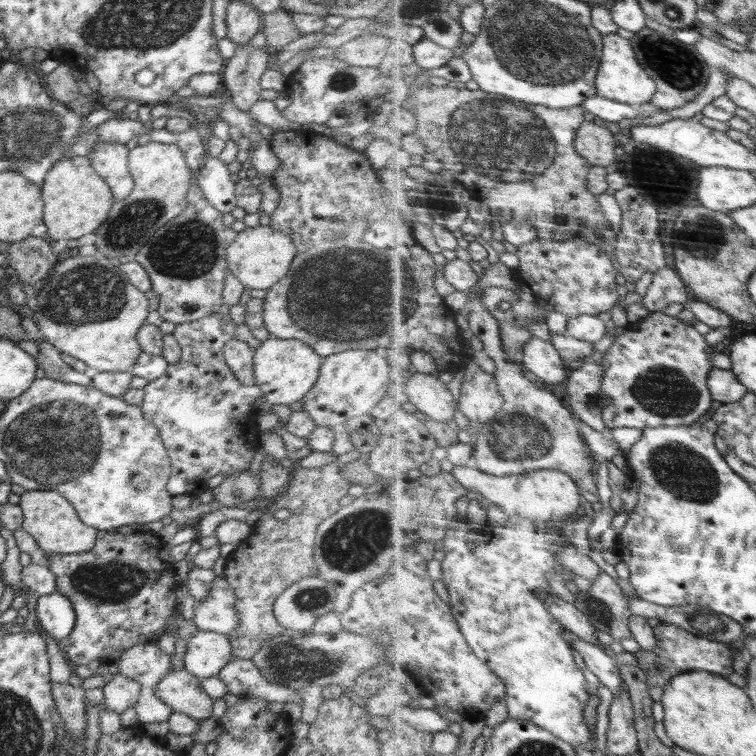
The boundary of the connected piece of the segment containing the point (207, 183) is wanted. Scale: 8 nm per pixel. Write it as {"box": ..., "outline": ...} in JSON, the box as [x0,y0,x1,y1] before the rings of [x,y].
{"box":[197,155,237,215],"outline":[[[206,155],[206,162],[197,172],[197,183],[206,200],[223,215],[229,215],[237,207],[230,170],[218,157]]]}

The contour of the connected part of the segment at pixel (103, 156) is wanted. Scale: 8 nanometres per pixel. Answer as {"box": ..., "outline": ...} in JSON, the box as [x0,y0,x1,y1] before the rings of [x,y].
{"box":[85,141,134,201],"outline":[[[98,141],[85,157],[90,160],[96,174],[110,187],[116,201],[125,199],[134,188],[128,168],[129,150],[126,145]]]}

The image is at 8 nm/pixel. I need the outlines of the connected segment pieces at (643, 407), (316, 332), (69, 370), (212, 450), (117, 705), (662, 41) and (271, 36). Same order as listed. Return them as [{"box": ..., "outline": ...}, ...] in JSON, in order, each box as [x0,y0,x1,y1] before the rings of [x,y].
[{"box":[601,311,718,429],"outline":[[[651,311],[639,321],[638,327],[626,327],[606,352],[601,389],[614,400],[612,407],[604,412],[610,429],[694,426],[714,406],[716,400],[709,387],[709,378],[716,368],[712,354],[718,351],[692,325],[676,320],[680,320],[680,316]]]},{"box":[263,125,473,374],"outline":[[[278,125],[269,142],[280,161],[278,170],[270,176],[278,189],[279,203],[270,215],[269,225],[287,234],[297,251],[289,272],[272,285],[263,298],[266,330],[274,337],[305,342],[321,357],[356,348],[404,349],[408,354],[429,352],[441,364],[438,371],[454,374],[460,368],[466,368],[473,358],[466,351],[463,330],[456,322],[457,313],[438,290],[436,282],[442,266],[434,260],[434,253],[414,238],[414,246],[408,242],[404,248],[372,248],[358,240],[366,232],[368,222],[374,220],[374,214],[390,212],[382,200],[384,184],[363,151],[337,144],[334,139],[315,131],[305,131],[301,126]]]},{"box":[35,339,91,386],"outline":[[[44,339],[35,340],[39,353],[35,356],[35,362],[39,368],[45,370],[45,376],[52,380],[59,380],[68,384],[90,386],[91,378],[85,373],[78,372],[63,361],[61,353]]]},{"box":[141,312,262,498],"outline":[[[221,312],[176,325],[171,335],[180,345],[181,357],[175,363],[170,363],[162,376],[148,381],[143,388],[141,408],[144,419],[158,430],[170,458],[172,472],[167,490],[172,497],[185,494],[198,498],[209,490],[210,478],[218,474],[228,477],[248,470],[255,453],[259,452],[260,431],[257,428],[258,413],[254,403],[261,397],[262,391],[255,384],[242,384],[226,364],[223,355],[223,346],[233,338],[235,326],[230,315]]]},{"box":[103,672,140,714],"outline":[[[120,672],[113,675],[112,680],[106,682],[103,689],[105,697],[103,707],[118,714],[132,708],[140,695],[140,683]]]},{"box":[632,27,714,110],"outline":[[[649,27],[635,33],[632,41],[640,63],[658,84],[658,92],[654,95],[652,103],[660,110],[682,108],[696,100],[708,87],[714,68],[707,62],[705,56],[696,50],[695,45],[684,44],[675,35],[664,34]]]},{"box":[262,9,304,53],"outline":[[[279,9],[270,14],[262,14],[262,32],[266,35],[267,48],[273,53],[292,44],[294,40],[304,35],[294,24],[293,18],[288,11]]]}]

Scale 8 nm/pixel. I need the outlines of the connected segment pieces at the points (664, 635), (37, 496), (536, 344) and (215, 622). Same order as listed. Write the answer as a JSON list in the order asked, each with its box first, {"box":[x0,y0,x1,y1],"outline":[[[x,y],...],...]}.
[{"box":[636,622,736,702],"outline":[[[662,622],[655,627],[658,646],[654,650],[641,648],[636,652],[639,665],[647,674],[649,691],[654,701],[662,702],[666,687],[673,678],[689,671],[709,670],[719,675],[734,674],[734,654],[736,651],[728,643],[702,638],[688,632],[681,626]]]},{"box":[19,490,98,554],"outline":[[[32,490],[20,496],[19,507],[23,512],[22,528],[34,537],[40,549],[55,554],[77,554],[92,550],[98,529],[84,524],[76,509],[55,491]]]},{"box":[524,335,570,387],"outline":[[[533,335],[525,348],[524,366],[548,384],[563,387],[570,375],[567,365],[553,341]]]},{"box":[194,578,239,636],"outline":[[[216,578],[210,592],[203,601],[196,602],[194,624],[200,630],[227,636],[239,625],[235,611],[237,598],[233,588],[222,578]]]}]

